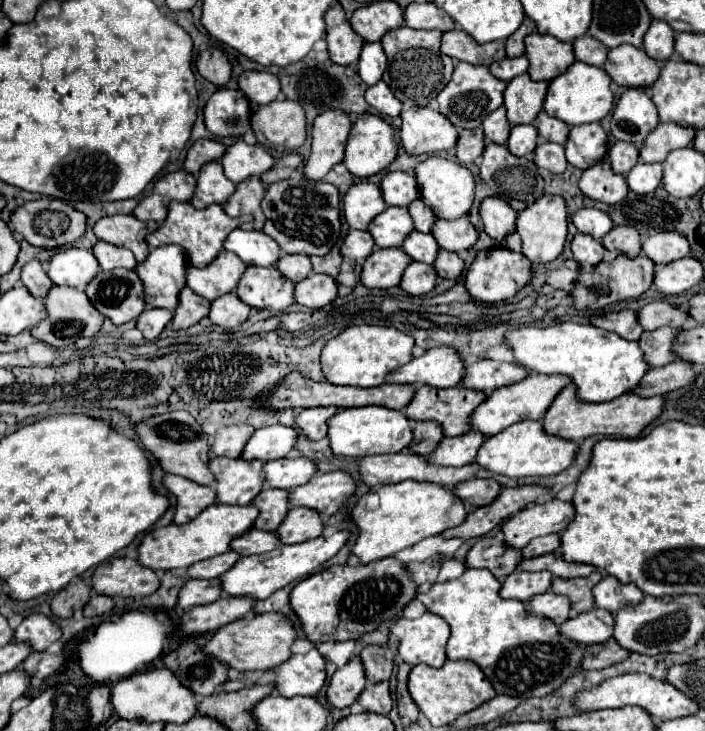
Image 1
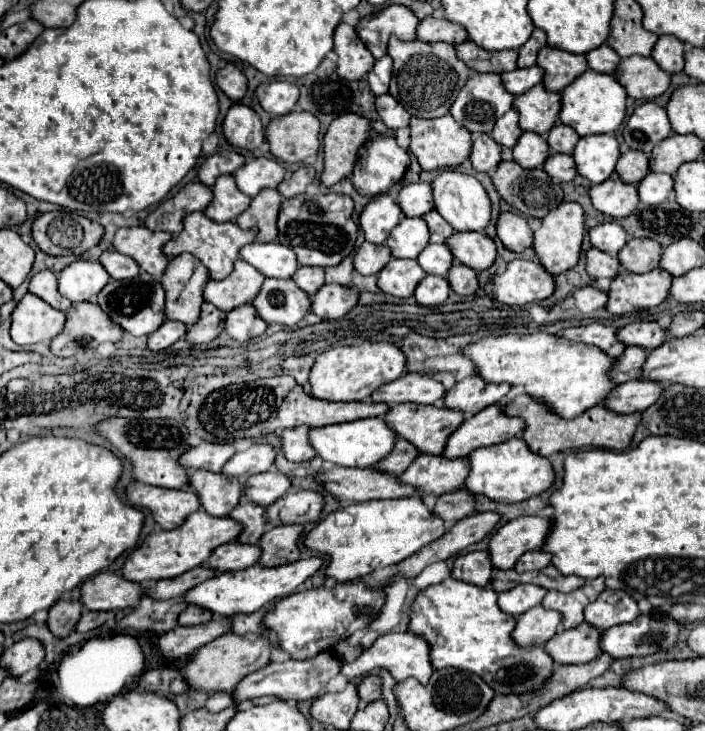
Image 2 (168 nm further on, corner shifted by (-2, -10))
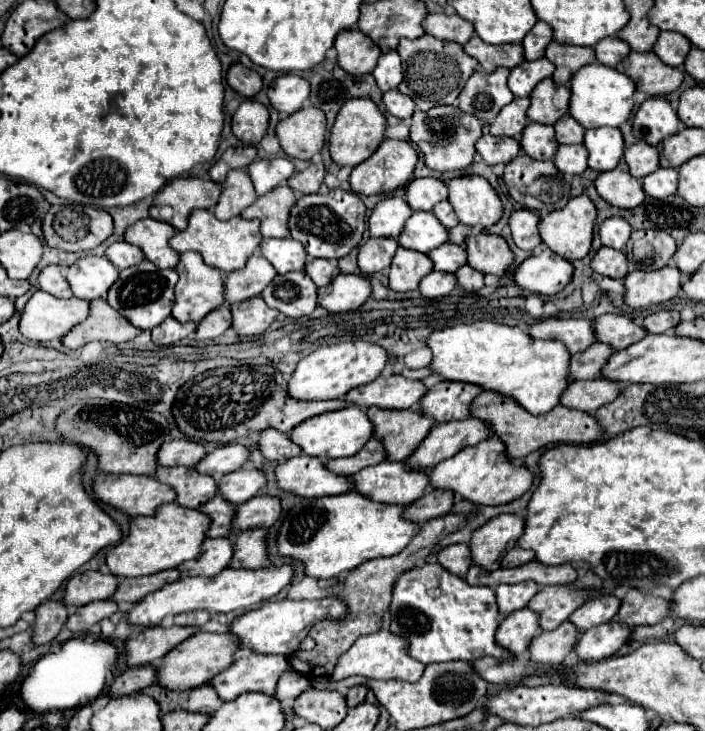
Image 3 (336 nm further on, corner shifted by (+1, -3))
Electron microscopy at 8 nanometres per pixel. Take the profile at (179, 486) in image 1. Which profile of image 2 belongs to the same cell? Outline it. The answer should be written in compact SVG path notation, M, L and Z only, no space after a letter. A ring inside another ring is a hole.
M132 482L126 486L124 492L126 500L130 500L134 506L150 510L154 522L164 530L178 528L188 514L200 508L198 496L188 488L170 490L142 482Z

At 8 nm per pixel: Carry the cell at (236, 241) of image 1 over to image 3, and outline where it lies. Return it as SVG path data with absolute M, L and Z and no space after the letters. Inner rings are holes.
M291 237L287 239L263 239L259 253L275 267L277 273L299 271L307 263L307 253L303 245Z

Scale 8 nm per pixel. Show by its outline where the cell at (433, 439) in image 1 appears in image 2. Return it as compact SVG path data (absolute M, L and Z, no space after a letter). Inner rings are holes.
M396 438L394 448L390 450L388 458L382 458L374 468L398 476L398 474L402 474L402 470L406 470L406 466L410 466L410 462L414 462L416 456L418 456L418 452L414 450L414 446L410 446L402 438Z

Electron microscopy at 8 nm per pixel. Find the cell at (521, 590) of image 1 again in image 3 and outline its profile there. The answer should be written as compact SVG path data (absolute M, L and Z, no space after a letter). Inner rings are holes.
M523 581L517 585L497 585L495 593L497 593L497 605L499 605L501 617L507 617L517 609L527 607L527 603L537 591L539 591L539 585L531 581Z

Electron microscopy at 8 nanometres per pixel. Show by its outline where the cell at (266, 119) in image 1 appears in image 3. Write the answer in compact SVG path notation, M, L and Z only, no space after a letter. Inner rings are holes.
M303 107L303 109L295 111L291 117L281 119L275 127L275 133L277 133L281 149L285 151L287 157L297 157L297 159L309 161L315 153L319 153L319 149L325 143L325 115L323 115L323 111L319 111L315 107Z

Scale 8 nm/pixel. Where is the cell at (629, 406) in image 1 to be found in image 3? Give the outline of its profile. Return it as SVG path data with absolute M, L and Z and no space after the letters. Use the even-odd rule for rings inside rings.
M483 391L471 405L471 417L483 419L489 423L493 433L499 435L499 439L507 445L507 455L511 459L525 459L529 453L549 445L549 443L593 443L601 437L603 427L599 421L579 409L557 405L547 415L531 415L529 411L523 411L519 403L513 399L507 399L505 395L491 395L491 391Z

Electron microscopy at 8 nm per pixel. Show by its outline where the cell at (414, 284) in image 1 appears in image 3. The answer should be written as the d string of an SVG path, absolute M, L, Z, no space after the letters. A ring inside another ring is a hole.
M431 271L429 275L425 275L421 279L419 291L427 299L437 299L437 297L449 295L455 285L457 285L457 279L455 279L453 273L437 273L437 271Z

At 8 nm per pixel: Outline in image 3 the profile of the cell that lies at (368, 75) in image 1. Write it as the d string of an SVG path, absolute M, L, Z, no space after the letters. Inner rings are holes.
M397 51L393 53L385 53L379 57L377 67L373 69L373 77L379 85L381 91L391 91L397 89L397 85L403 79L403 69L401 69L401 59L397 55Z

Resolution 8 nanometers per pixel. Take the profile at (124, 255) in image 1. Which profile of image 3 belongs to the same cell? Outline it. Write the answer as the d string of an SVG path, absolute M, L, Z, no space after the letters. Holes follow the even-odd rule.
M119 241L119 243L113 243L107 247L105 251L105 257L115 263L115 267L121 271L121 269L127 269L135 263L141 263L145 257L143 257L143 251L135 245L129 245L125 241Z

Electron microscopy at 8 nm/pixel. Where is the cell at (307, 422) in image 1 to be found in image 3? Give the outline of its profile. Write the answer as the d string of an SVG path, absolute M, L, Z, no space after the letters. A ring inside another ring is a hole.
M265 429L261 433L259 449L269 461L283 461L283 459L291 459L291 457L297 457L303 453L303 451L299 451L299 445L291 443L287 433L281 433L275 429Z

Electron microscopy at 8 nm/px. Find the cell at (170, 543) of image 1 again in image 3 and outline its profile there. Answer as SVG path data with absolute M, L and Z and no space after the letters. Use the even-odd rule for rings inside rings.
M179 503L161 505L153 517L133 517L129 535L107 553L107 567L117 577L153 575L165 569L179 567L187 559L199 557L201 543L207 537L211 519L199 509L179 507Z

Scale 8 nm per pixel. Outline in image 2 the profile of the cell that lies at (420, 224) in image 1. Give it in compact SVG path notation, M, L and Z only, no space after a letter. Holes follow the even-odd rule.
M432 210L430 214L424 214L422 216L426 222L428 222L428 226L430 226L430 242L436 242L436 244L444 244L452 234L454 234L454 230L446 224L446 220L436 212L436 210Z

